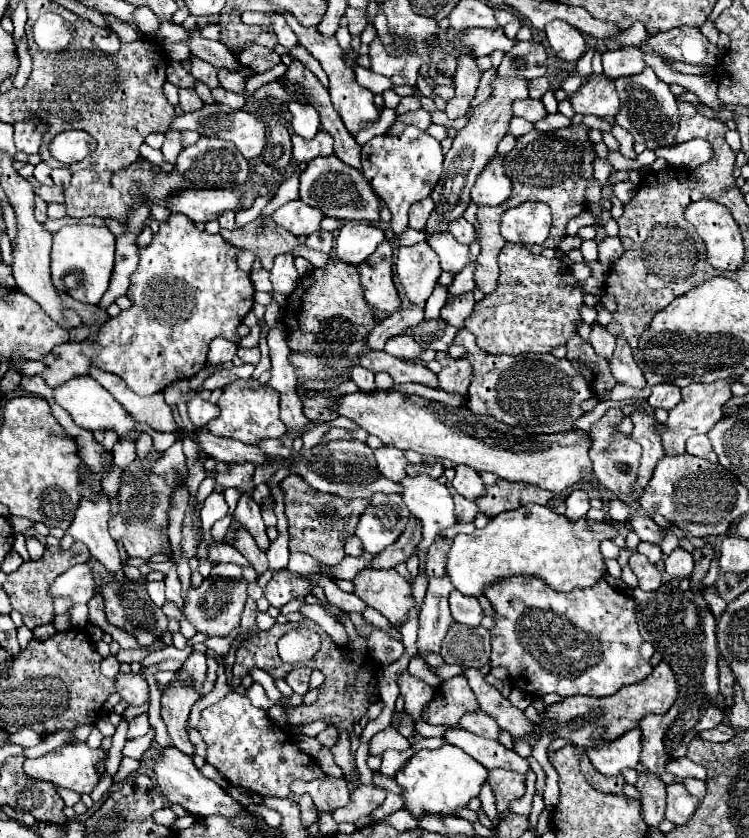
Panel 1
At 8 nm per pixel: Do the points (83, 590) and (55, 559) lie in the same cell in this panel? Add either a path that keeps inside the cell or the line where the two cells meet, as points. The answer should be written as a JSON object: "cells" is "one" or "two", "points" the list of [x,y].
{"cells":"two","points":[[53,601],[47,598],[47,591],[55,579],[74,565],[87,563]]}

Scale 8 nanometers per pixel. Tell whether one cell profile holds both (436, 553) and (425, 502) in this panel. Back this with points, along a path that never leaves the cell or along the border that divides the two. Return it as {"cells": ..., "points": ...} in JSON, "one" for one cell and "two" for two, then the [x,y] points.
{"cells":"two","points":[[422,573],[424,571],[424,557],[430,543],[434,542],[439,532],[459,525],[460,522]]}

